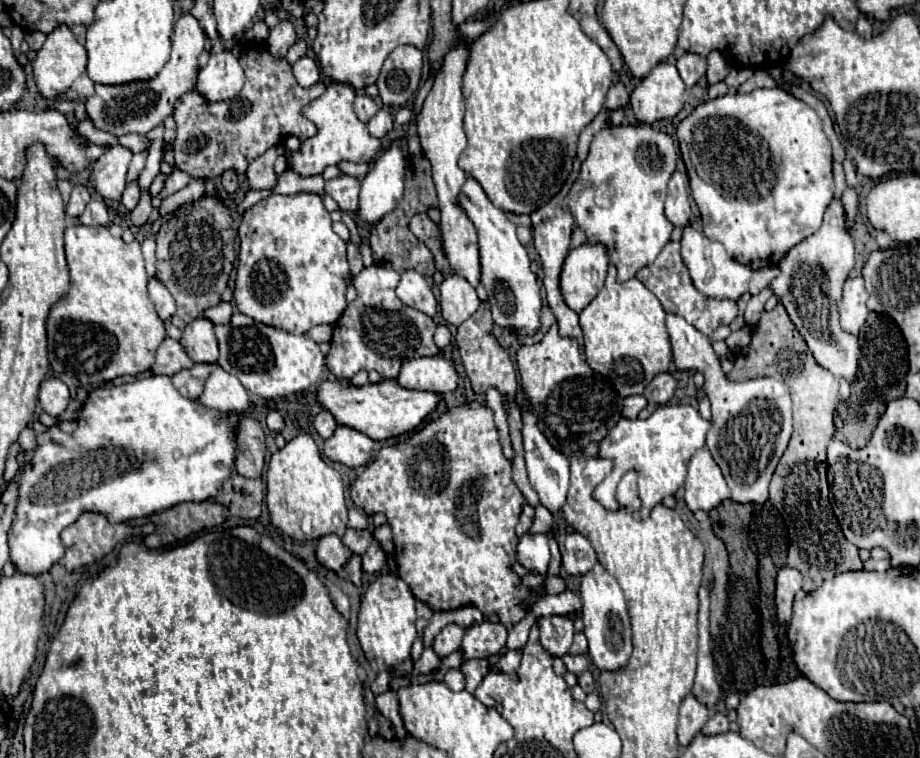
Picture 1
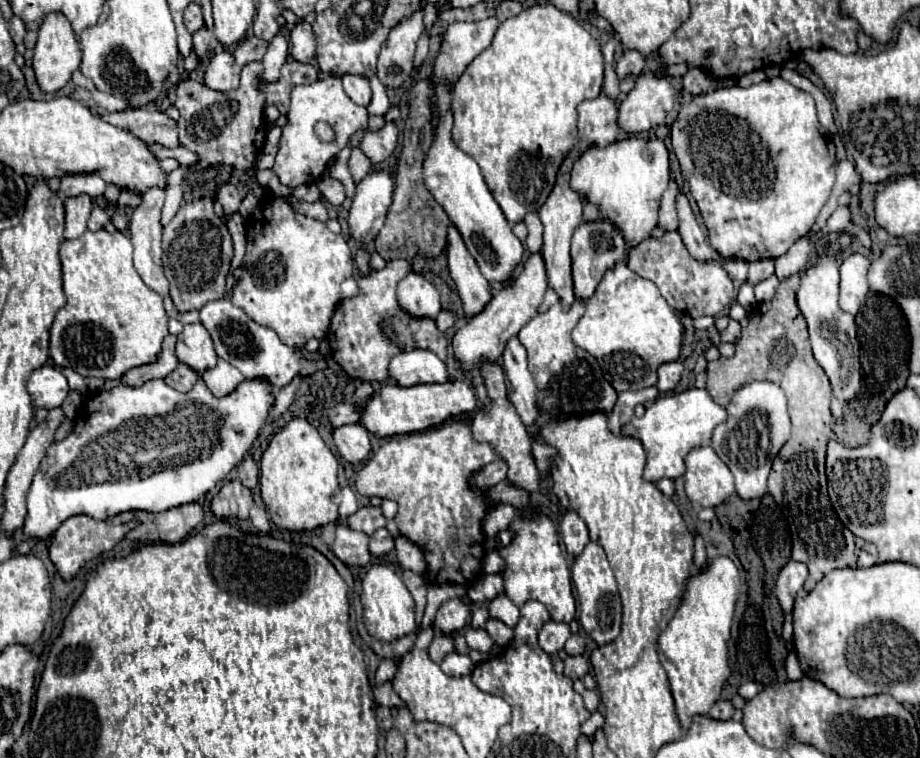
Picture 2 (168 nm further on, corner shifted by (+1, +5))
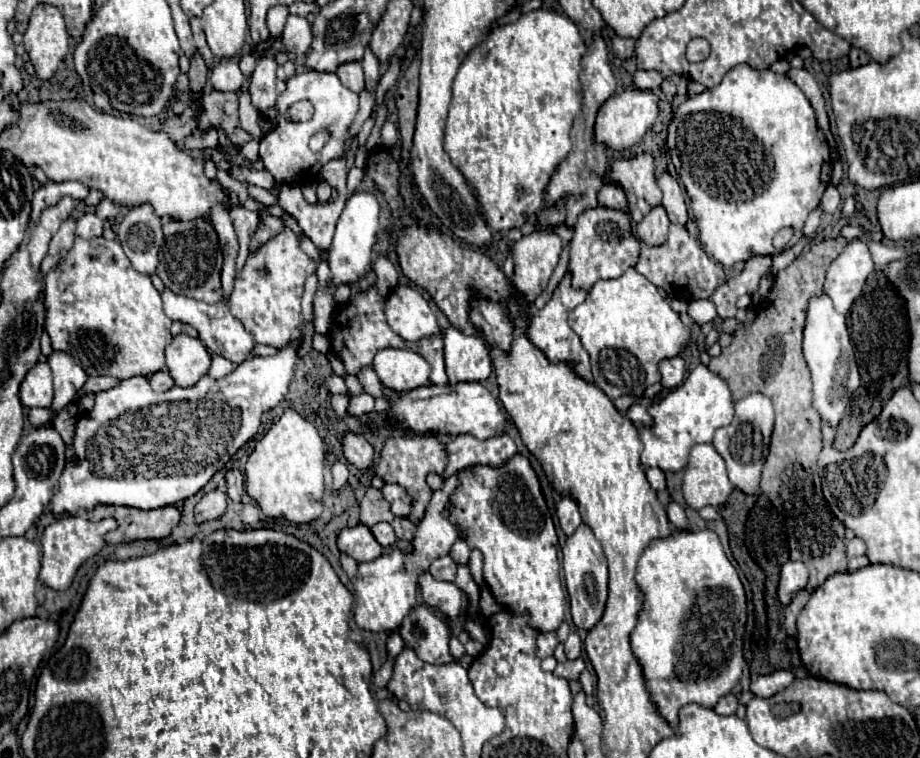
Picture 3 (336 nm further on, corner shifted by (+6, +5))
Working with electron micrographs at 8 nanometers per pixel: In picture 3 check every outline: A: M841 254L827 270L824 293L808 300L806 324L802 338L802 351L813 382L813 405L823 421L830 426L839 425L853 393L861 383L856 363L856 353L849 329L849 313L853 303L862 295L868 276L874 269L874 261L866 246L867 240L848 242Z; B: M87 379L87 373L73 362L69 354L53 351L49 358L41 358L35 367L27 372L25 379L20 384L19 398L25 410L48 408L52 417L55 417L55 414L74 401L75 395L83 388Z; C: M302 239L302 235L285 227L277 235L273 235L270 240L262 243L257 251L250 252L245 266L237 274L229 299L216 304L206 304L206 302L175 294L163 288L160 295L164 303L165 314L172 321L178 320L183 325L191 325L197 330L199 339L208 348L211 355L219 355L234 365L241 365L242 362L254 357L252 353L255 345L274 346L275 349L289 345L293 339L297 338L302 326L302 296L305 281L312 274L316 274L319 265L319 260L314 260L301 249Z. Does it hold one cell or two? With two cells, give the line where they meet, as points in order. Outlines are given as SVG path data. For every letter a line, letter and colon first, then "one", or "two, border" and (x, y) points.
A: two, border (824, 293), (828, 296), (832, 305), (840, 313), (847, 316)
B: two, border (46, 359), (45, 361), (51, 370), (53, 385), (52, 399), (48, 409)
C: two, border (226, 300), (228, 309), (252, 333), (256, 344)

